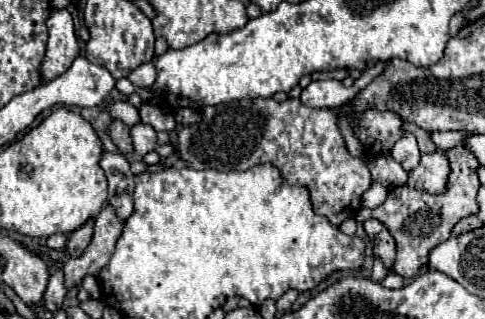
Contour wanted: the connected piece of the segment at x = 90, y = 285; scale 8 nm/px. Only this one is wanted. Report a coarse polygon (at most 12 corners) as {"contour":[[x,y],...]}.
{"contour":[[86,276],[81,286],[92,299],[102,296],[101,285],[95,276]]}

